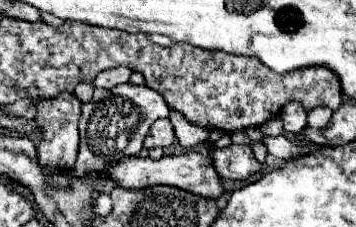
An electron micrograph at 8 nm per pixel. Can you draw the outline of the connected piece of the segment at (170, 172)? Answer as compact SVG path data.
M200 153L170 155L170 157L162 157L160 161L154 161L150 157L128 157L126 161L116 161L116 165L112 165L112 169L104 169L104 173L100 173L100 175L112 179L118 187L124 187L124 189L146 189L152 185L170 185L170 187L178 187L178 189L190 191L194 195L212 197L212 199L218 199L224 195L218 173L212 167L212 159L204 157Z

